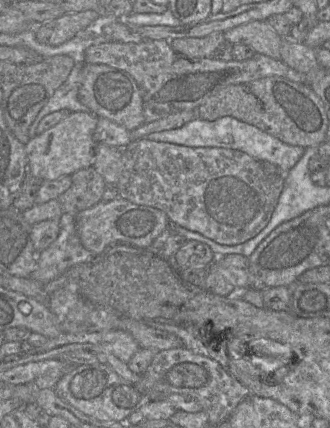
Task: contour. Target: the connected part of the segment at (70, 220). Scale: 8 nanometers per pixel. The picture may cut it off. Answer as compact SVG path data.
M63 213L58 223L58 237L48 248L37 255L37 266L30 276L45 285L61 277L70 267L91 261L94 257L94 254L87 250L80 241L76 230L76 215Z

